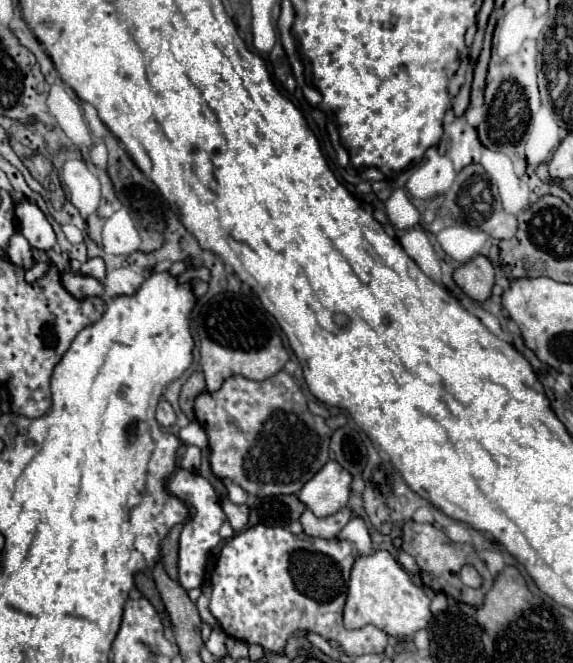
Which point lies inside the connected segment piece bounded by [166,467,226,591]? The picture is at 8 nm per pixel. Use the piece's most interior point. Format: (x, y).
(200, 535)

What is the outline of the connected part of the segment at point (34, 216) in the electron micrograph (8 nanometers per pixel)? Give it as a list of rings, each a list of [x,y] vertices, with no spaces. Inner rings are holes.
[[[20,201],[14,207],[14,215],[20,227],[20,233],[28,239],[28,243],[36,249],[48,251],[56,245],[56,235],[52,225],[48,223],[46,215],[40,211],[40,207],[34,201]]]

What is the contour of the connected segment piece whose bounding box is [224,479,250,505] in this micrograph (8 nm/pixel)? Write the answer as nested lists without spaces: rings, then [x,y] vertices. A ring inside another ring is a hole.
[[[224,479],[224,485],[226,485],[226,489],[228,489],[228,497],[230,497],[230,501],[232,501],[232,503],[242,505],[242,503],[246,503],[246,501],[250,499],[250,495],[248,495],[244,489],[240,489],[238,485],[230,483],[228,479]]]

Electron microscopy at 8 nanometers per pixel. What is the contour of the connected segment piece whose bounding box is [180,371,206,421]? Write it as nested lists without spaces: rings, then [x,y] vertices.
[[[194,371],[194,373],[188,377],[188,381],[182,385],[182,391],[180,391],[180,409],[184,411],[184,415],[186,415],[190,421],[194,421],[194,411],[192,411],[194,399],[196,399],[196,395],[202,393],[202,391],[206,391],[204,375],[202,375],[202,371]]]

